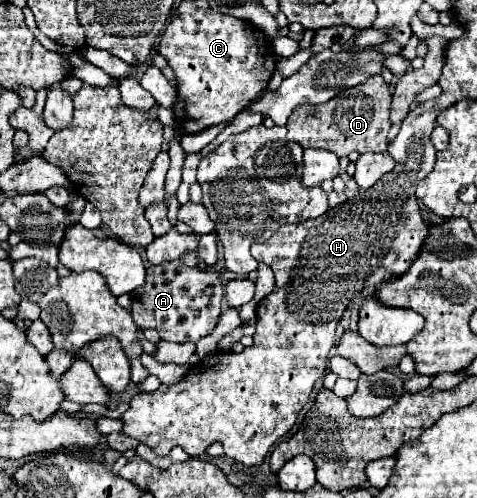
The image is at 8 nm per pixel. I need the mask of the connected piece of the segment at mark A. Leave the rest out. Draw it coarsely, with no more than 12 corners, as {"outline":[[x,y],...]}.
{"outline":[[181,260],[147,268],[131,296],[141,330],[197,342],[221,314],[223,282]]}

